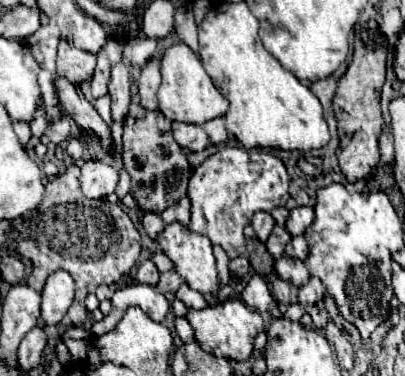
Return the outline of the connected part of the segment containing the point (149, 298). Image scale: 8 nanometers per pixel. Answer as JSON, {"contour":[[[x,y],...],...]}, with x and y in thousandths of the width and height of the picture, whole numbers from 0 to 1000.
{"contour":[[[326,755],[286,771],[277,787],[277,814],[277,830],[247,856],[257,878],[277,878],[316,814],[346,814],[380,856],[400,856],[420,824],[410,787],[385,761],[365,755]]]}

